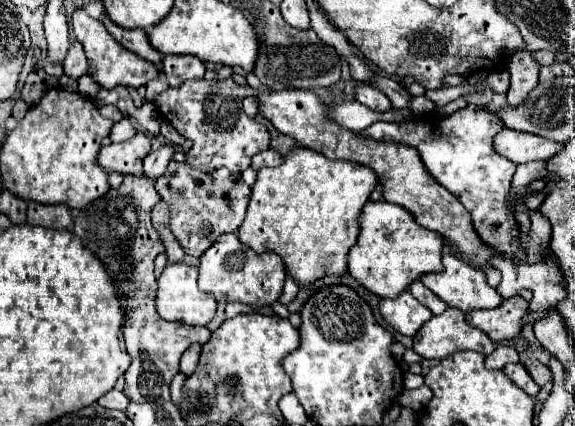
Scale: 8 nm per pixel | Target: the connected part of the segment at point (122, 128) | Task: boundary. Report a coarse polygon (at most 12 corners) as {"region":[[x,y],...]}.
{"region":[[130,119],[114,123],[110,139],[116,143],[136,135]]}

